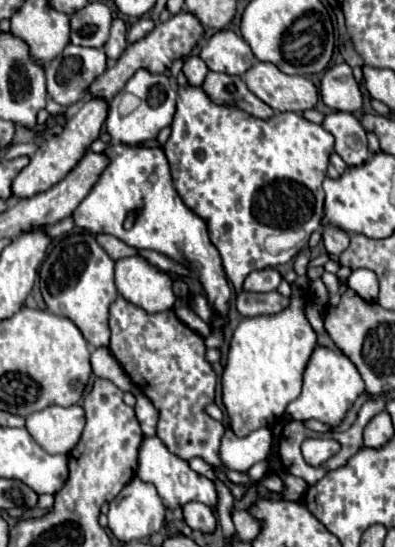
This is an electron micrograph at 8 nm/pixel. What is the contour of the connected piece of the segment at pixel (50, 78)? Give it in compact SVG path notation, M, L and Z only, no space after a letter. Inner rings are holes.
M69 43L53 61L45 65L47 91L63 107L85 99L87 87L107 69L101 49Z

